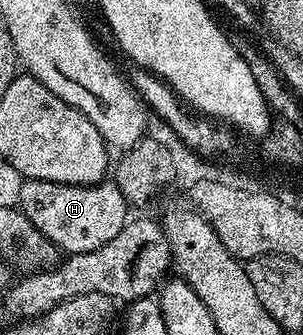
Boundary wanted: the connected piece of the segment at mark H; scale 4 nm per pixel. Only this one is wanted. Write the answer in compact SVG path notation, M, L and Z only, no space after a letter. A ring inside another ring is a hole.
M22 179L19 190L19 211L65 254L87 254L107 246L131 216L131 205L125 201L119 186L112 182L100 184L60 184L46 180Z

